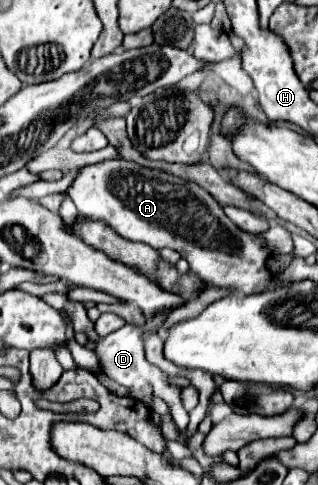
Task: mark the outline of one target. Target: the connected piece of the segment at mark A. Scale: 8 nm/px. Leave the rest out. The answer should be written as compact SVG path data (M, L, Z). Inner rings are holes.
M116 158L78 168L68 196L76 204L80 218L100 220L122 238L144 242L154 250L172 248L188 260L194 274L216 286L232 286L236 292L264 292L274 288L272 274L264 270L268 250L262 240L234 228L212 194L196 182L160 168Z

